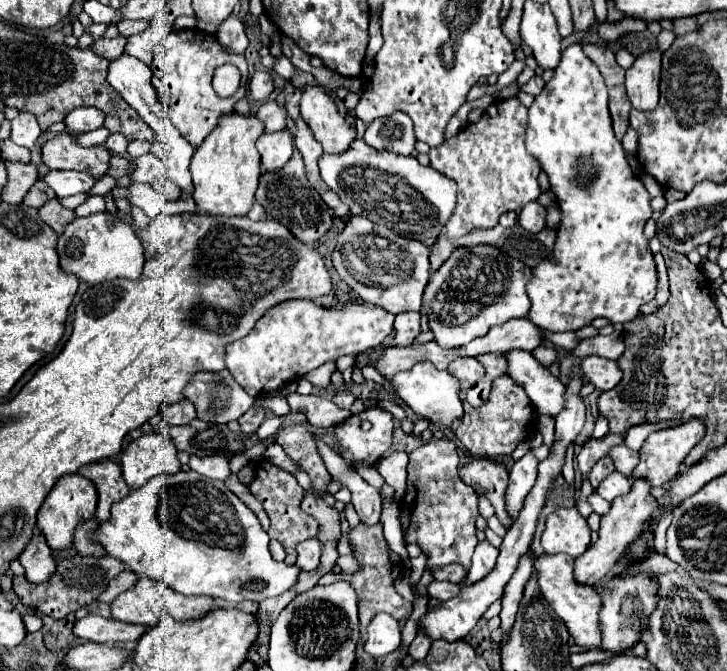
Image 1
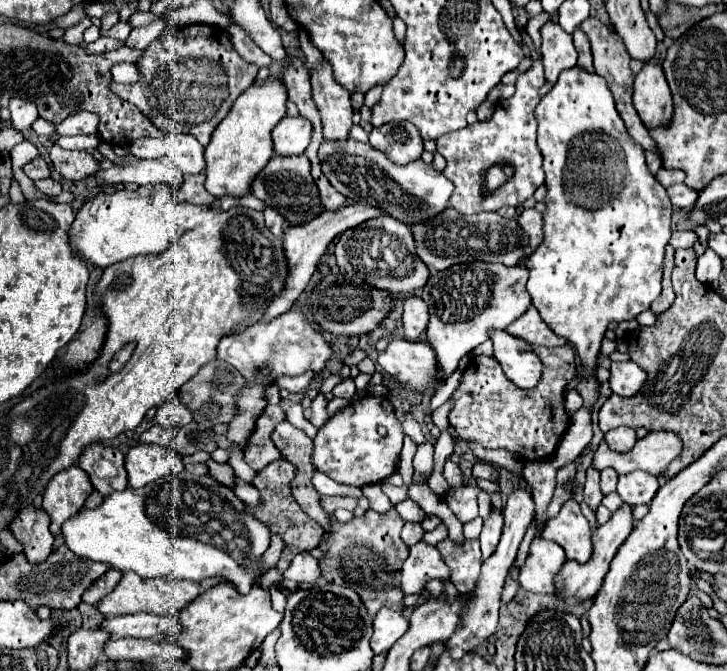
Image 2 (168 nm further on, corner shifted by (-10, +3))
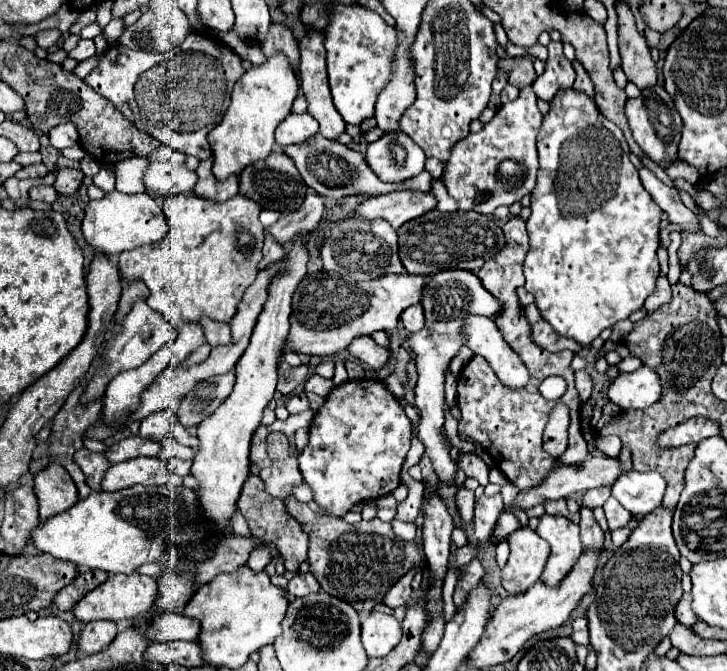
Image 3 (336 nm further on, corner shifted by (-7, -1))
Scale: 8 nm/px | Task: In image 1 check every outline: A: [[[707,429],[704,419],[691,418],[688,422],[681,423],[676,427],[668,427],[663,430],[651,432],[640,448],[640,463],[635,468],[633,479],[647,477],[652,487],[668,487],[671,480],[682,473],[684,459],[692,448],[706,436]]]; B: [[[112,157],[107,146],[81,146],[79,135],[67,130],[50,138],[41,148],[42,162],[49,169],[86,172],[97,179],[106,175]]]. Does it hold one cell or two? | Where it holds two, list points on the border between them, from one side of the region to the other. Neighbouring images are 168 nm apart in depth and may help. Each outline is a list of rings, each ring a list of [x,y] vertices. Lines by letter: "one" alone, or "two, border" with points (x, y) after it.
A: one
B: one

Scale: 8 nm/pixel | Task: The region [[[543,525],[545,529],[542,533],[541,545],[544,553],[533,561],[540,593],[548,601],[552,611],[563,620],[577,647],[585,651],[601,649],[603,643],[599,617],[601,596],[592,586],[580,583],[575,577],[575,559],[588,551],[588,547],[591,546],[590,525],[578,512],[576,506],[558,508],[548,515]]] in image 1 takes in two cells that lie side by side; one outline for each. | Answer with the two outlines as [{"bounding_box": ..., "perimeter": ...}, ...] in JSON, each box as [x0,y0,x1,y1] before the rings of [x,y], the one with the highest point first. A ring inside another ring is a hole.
[{"bounding_box":[541,506,591,559],"perimeter":[[[576,506],[573,508],[558,508],[548,515],[543,525],[545,529],[542,533],[541,545],[544,553],[548,555],[565,554],[576,559],[588,551],[588,547],[591,546],[590,525],[588,525],[587,519],[578,512]]]},{"bounding_box":[533,553,603,650],"perimeter":[[[542,553],[533,561],[535,575],[538,576],[538,586],[544,599],[548,601],[552,611],[563,620],[569,635],[575,645],[587,650],[601,649],[603,636],[601,634],[600,610],[601,596],[590,585],[582,584],[575,577],[575,559],[565,554],[548,555]]]}]

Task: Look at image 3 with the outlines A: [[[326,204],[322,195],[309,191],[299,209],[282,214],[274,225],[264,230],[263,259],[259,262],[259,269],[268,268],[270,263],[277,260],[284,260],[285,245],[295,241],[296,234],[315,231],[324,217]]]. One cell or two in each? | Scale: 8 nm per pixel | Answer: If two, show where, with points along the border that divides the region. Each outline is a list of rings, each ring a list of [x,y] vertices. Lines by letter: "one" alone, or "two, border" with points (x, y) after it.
A: two, border (267, 229), (275, 238), (284, 246)

